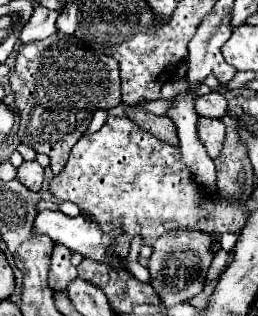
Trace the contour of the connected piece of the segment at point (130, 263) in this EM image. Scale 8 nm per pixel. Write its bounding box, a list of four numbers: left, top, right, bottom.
[126,235,151,284]

